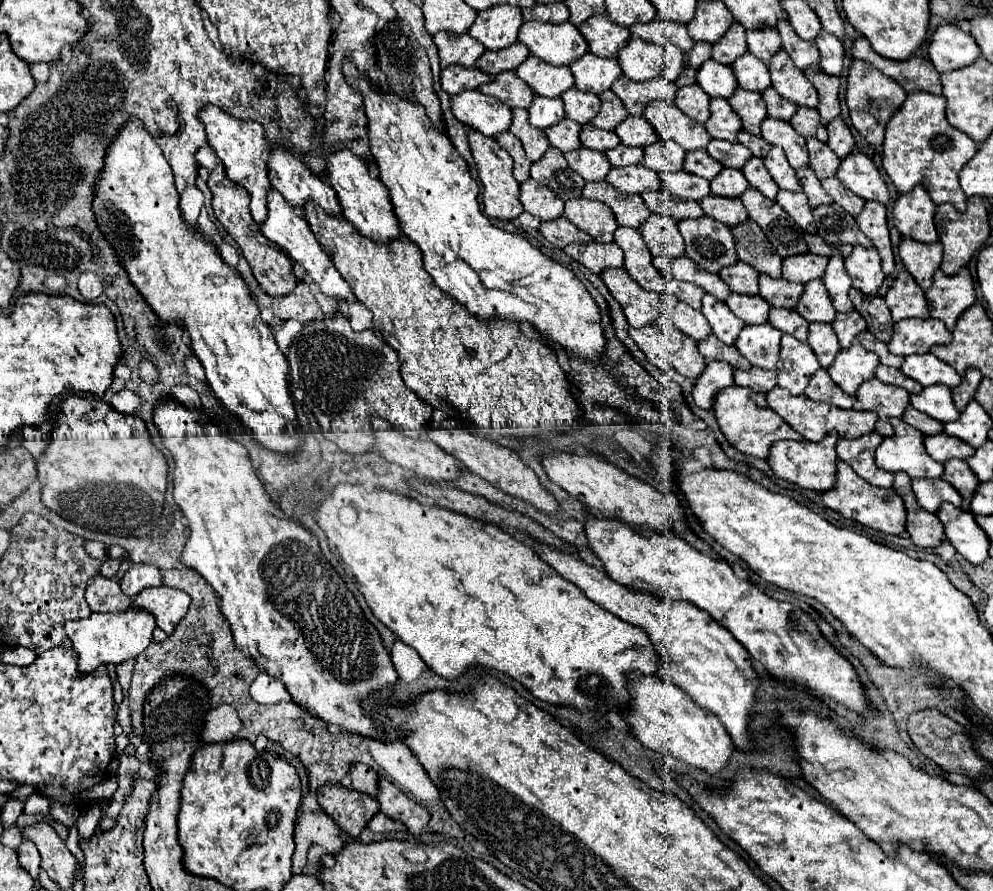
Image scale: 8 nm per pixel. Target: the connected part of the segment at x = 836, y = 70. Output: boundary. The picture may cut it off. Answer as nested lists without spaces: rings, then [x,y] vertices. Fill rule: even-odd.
[[[820,32],[816,38],[816,46],[820,50],[820,66],[830,76],[840,76],[842,62],[844,62],[844,46],[836,36],[830,36],[828,32]]]

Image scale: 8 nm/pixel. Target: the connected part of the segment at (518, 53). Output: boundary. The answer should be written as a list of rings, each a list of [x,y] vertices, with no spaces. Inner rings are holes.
[[[516,42],[508,48],[496,50],[496,52],[486,50],[480,56],[478,66],[486,74],[498,74],[498,72],[506,72],[506,70],[516,70],[528,56],[530,56],[530,50],[522,42]]]

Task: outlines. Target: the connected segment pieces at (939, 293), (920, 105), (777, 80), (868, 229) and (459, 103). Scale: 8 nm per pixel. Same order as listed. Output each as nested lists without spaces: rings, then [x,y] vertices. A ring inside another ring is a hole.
[[[960,268],[956,274],[946,276],[944,272],[934,274],[934,284],[926,292],[930,316],[942,320],[948,330],[954,328],[958,316],[976,302],[974,280],[968,268]]]
[[[912,92],[886,126],[882,164],[900,194],[922,184],[936,206],[950,202],[958,212],[966,212],[966,194],[958,184],[958,174],[976,152],[974,140],[948,124],[944,96]]]
[[[784,50],[774,54],[774,60],[770,60],[768,70],[772,74],[772,86],[782,98],[794,102],[796,106],[818,106],[816,88],[806,80],[804,72],[798,66],[794,66],[794,62]]]
[[[866,202],[856,222],[858,228],[866,234],[866,238],[872,240],[874,248],[880,252],[882,270],[886,276],[890,276],[894,272],[894,252],[892,252],[888,224],[886,224],[886,208],[878,202]]]
[[[466,90],[452,96],[452,112],[462,124],[480,130],[486,136],[506,132],[512,124],[512,110],[502,104],[502,100],[478,90]]]

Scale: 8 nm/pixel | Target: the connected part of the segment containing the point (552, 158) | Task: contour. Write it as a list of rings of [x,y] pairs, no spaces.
[[[548,148],[546,154],[532,164],[530,176],[548,186],[550,190],[556,192],[558,198],[572,200],[572,198],[580,198],[582,196],[582,188],[584,188],[584,178],[580,174],[576,174],[564,160],[564,154],[558,148]]]

